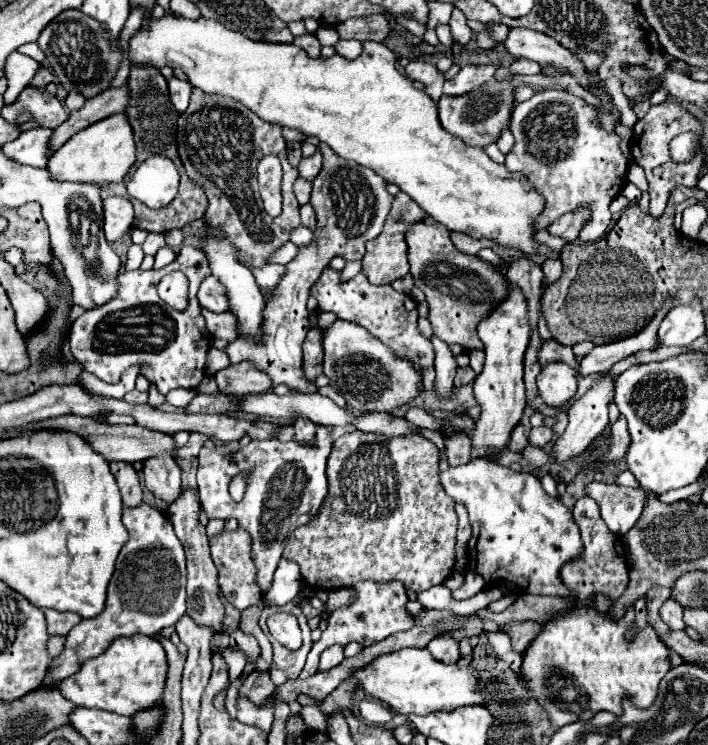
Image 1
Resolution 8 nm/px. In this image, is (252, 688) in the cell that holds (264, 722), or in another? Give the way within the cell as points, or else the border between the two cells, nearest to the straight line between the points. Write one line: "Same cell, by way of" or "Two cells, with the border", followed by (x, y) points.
Two cells, with the border (240, 693), (247, 696), (247, 698), (249, 698), (249, 700), (251, 700), (251, 702), (254, 702), (255, 704), (262, 704), (268, 697), (272, 698)

